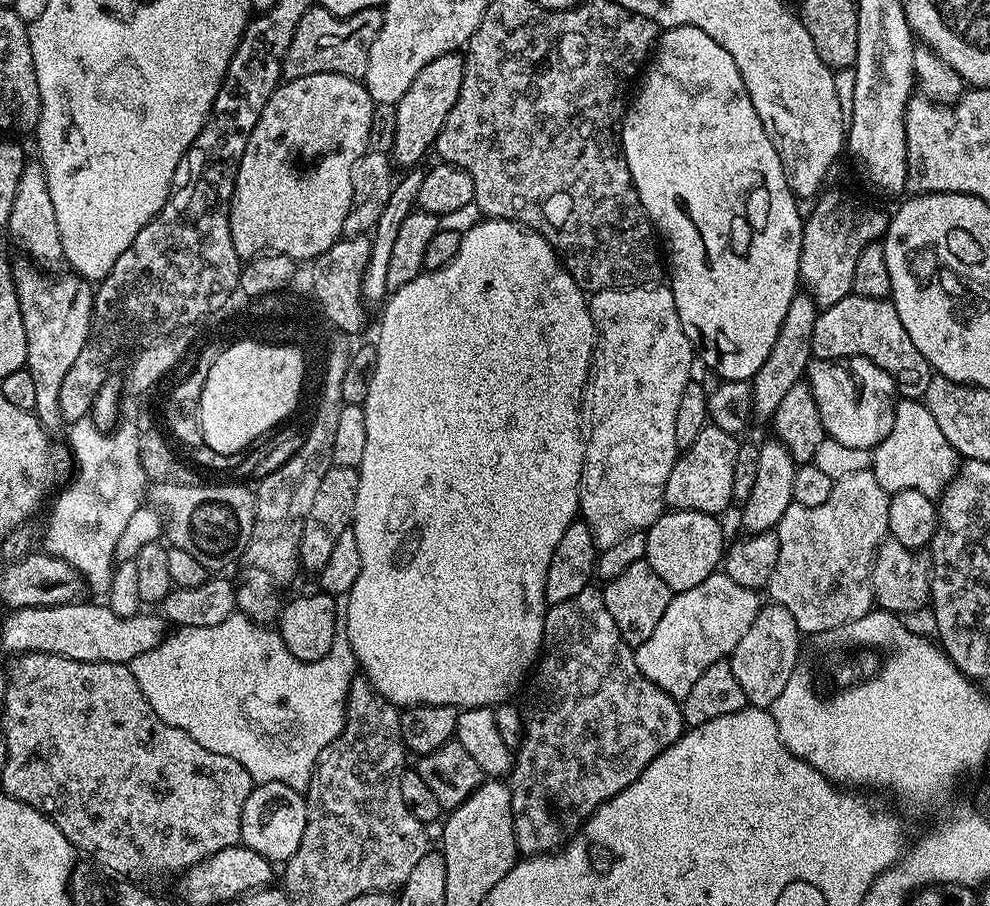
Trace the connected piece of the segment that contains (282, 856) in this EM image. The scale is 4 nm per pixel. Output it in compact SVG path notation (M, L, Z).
M282 782L256 784L250 798L246 798L246 806L242 806L240 839L244 847L262 854L267 860L286 862L294 854L294 850L298 850L302 834L306 834L307 817L308 801L305 793Z

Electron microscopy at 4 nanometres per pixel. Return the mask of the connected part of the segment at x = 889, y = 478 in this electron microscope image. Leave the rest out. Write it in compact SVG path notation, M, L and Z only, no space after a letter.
M901 399L897 403L890 434L886 434L886 438L882 438L871 449L871 454L870 471L874 478L878 478L878 486L890 494L902 490L918 490L930 497L939 497L956 475L958 467L958 453L954 446L946 442L946 434L942 434L938 422L934 422L934 414L930 414L928 407L918 400Z

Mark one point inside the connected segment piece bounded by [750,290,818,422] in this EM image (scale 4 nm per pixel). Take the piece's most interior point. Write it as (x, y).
(787, 364)

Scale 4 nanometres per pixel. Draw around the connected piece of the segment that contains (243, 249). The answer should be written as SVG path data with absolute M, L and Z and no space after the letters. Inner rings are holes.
M306 74L306 78L294 78L284 80L270 94L262 114L258 118L258 126L250 134L250 142L246 142L246 154L242 154L242 162L238 166L238 178L232 195L230 206L230 238L234 238L234 250L240 255L241 261L247 262L261 254L275 254L277 256L289 256L297 262L315 261L330 246L334 246L345 235L343 223L352 208L351 179L353 177L354 162L362 158L369 151L368 135L372 132L372 111L374 105L367 88L357 77L343 76L342 74Z

